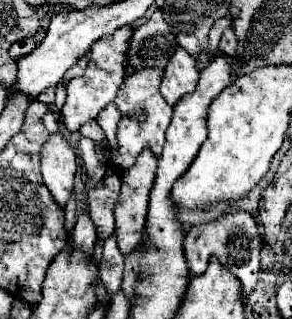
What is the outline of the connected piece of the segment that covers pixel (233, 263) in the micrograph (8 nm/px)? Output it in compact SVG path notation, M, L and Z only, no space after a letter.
M226 212L214 222L196 224L190 228L184 240L184 252L192 276L202 274L208 266L208 258L216 254L220 264L228 272L236 274L236 278L242 282L244 296L248 296L256 286L258 270L260 270L260 250L262 250L262 232L258 230L258 222L254 220L254 216L250 216L248 212Z

